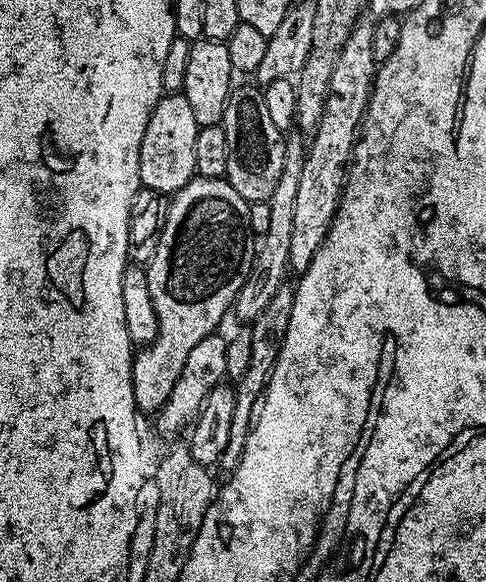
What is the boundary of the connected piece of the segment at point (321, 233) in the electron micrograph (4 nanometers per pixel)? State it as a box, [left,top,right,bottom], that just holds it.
[288,20,378,276]

